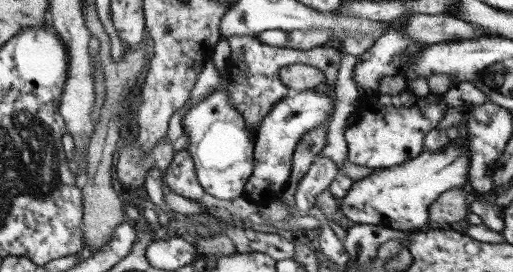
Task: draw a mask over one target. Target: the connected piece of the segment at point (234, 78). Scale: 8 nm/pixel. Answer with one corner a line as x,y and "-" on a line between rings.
229,35
224,36
224,41
230,47
228,59
224,60
223,71
226,73
225,93
229,105
239,111
240,116
248,127
258,127
260,120
266,113
270,112
274,103
288,96
289,90
280,83
278,70
293,64
306,64
316,67
324,75
323,83
331,89
329,95
332,97
332,88
335,84
341,50
335,44
322,44
320,48
298,50
294,48
281,48
266,45
255,35

